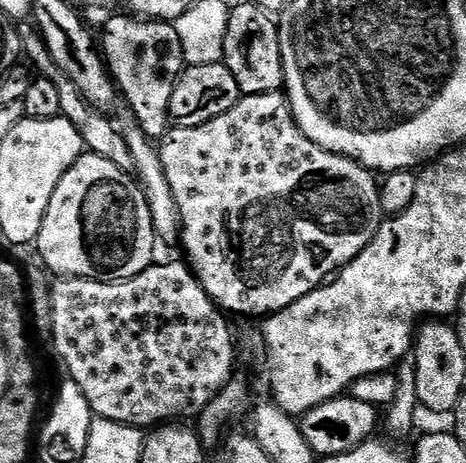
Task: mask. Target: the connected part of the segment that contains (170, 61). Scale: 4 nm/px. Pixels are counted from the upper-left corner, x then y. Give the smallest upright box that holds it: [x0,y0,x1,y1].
[98,16,186,139]

